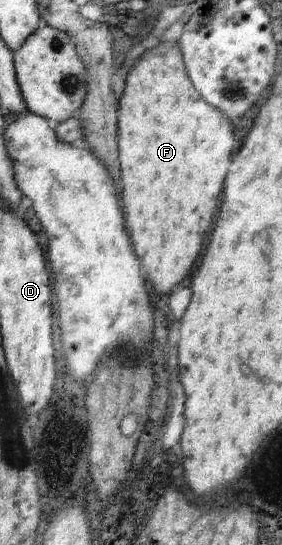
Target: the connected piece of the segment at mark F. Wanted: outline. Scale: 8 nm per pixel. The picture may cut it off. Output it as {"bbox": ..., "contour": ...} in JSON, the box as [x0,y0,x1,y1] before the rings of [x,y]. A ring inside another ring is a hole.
{"bbox":[118,41,235,296],"contour":[[[159,41],[154,43],[147,51],[143,51],[139,60],[135,62],[135,66],[131,66],[131,70],[127,72],[125,78],[125,88],[120,99],[118,99],[118,136],[119,136],[119,170],[121,170],[121,196],[123,196],[123,212],[125,212],[125,220],[127,220],[127,228],[131,234],[131,242],[133,248],[137,252],[137,256],[143,262],[143,268],[147,272],[147,280],[151,282],[151,286],[155,288],[157,294],[167,296],[171,294],[171,290],[175,286],[179,286],[183,282],[183,278],[191,272],[195,260],[201,254],[201,248],[205,244],[205,234],[209,232],[209,226],[213,222],[215,210],[219,210],[219,202],[221,202],[221,192],[223,192],[223,182],[231,164],[231,156],[233,156],[233,148],[235,148],[235,138],[233,137],[233,126],[227,116],[223,116],[215,106],[211,106],[209,102],[205,102],[189,76],[184,65],[181,52],[181,46],[176,41],[175,44],[169,44],[169,41]]]}

